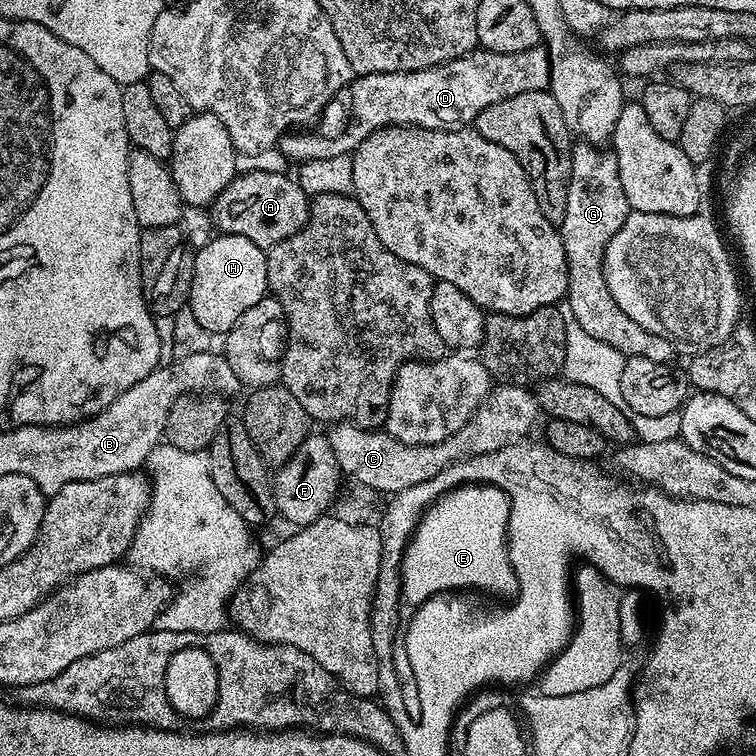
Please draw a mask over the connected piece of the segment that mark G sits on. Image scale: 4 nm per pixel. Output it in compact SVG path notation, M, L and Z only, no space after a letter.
M576 142L572 146L572 169L568 183L566 198L566 214L558 225L562 238L562 250L566 250L566 270L568 271L567 311L590 334L590 338L598 338L598 342L606 342L606 346L614 346L627 358L650 358L650 362L673 363L674 345L671 340L658 334L650 334L618 302L614 302L614 294L610 294L610 286L606 286L604 277L604 255L606 246L618 230L622 230L622 222L626 222L629 214L626 190L622 190L622 182L618 174L616 153L593 146L587 142Z

